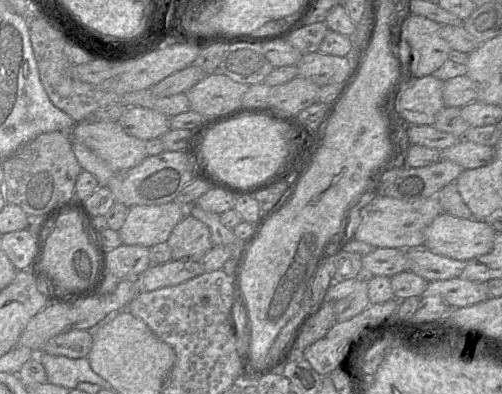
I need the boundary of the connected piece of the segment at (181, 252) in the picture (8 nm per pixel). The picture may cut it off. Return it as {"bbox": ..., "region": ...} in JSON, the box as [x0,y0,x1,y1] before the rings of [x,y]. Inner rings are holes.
{"bbox":[167,213,213,260],"region":[[[188,213],[174,227],[167,243],[172,260],[202,260],[213,247],[209,227]]]}

